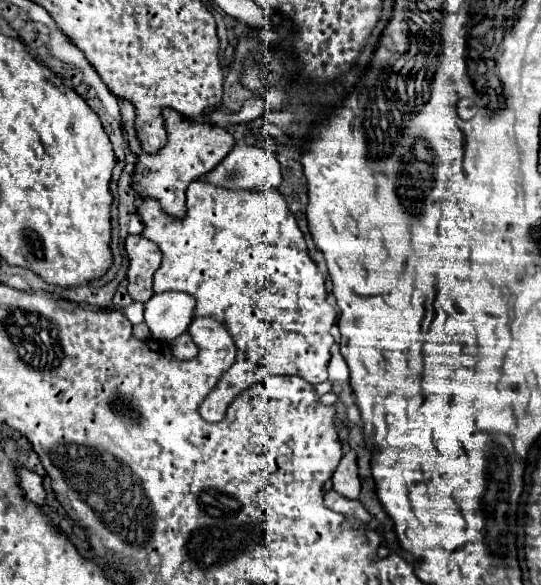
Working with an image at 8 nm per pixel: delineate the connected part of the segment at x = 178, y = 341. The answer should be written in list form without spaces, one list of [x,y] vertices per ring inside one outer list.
[[[182,333],[180,337],[176,337],[172,343],[170,343],[170,349],[174,353],[174,357],[178,357],[180,361],[190,361],[198,355],[198,347],[194,345],[192,337],[188,333]]]

